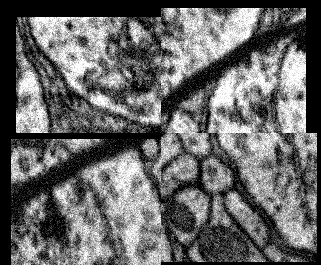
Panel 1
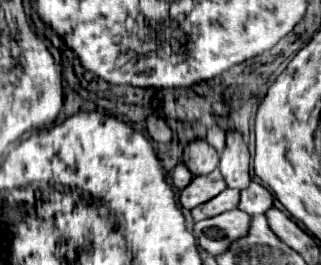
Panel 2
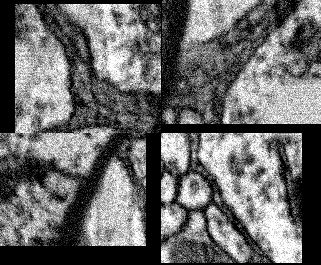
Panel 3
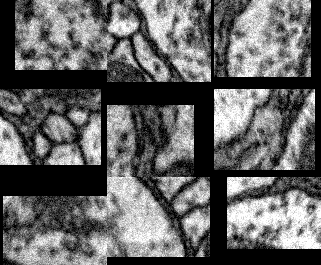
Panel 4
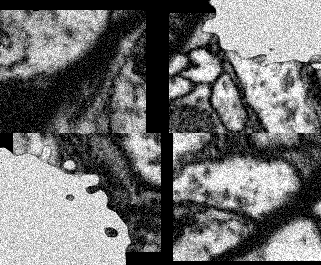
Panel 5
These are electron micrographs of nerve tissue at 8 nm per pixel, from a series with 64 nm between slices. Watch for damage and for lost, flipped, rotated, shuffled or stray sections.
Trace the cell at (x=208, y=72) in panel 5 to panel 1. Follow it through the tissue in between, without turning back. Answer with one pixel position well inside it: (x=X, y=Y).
(x=218, y=177)

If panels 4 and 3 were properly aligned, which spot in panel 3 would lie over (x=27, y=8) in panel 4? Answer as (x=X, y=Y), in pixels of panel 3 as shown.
(x=25, y=211)

